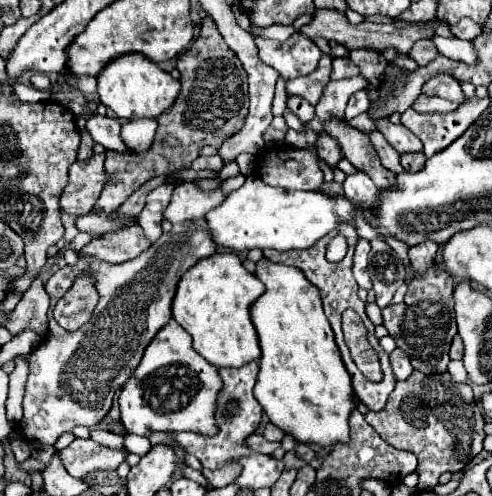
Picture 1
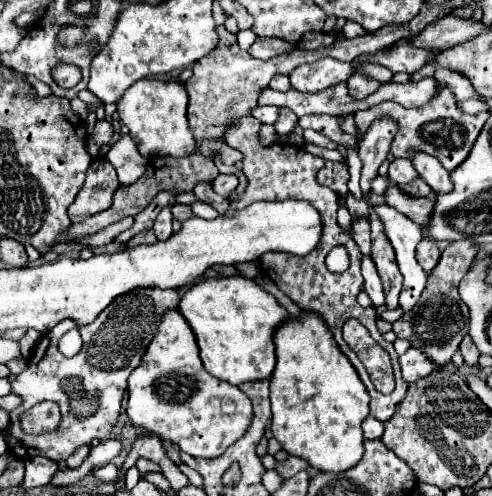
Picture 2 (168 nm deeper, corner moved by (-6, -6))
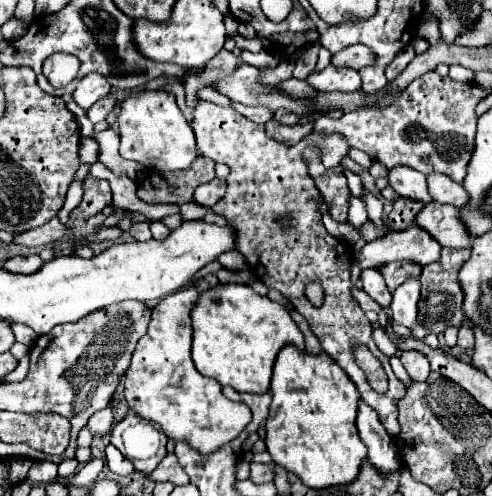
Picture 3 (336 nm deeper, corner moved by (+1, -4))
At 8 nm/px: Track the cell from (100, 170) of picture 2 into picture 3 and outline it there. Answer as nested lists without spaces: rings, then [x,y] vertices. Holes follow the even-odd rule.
[[[87,176],[83,182],[83,202],[71,212],[73,216],[95,216],[101,212],[105,206],[111,204],[111,190],[109,182],[97,180],[93,176]]]

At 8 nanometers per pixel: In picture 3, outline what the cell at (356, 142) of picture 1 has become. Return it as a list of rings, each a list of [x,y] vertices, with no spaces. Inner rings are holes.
[[[433,202],[421,210],[421,214],[415,218],[415,224],[425,228],[441,246],[447,248],[471,246],[471,234],[465,222],[461,222],[459,210],[453,206]]]

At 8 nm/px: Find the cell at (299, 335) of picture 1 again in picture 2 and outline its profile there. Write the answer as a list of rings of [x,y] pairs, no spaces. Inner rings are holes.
[[[304,312],[298,318],[286,318],[274,332],[276,346],[276,368],[270,378],[270,402],[272,402],[272,434],[292,456],[304,458],[310,466],[322,472],[344,472],[352,468],[364,454],[364,434],[360,424],[368,416],[370,396],[364,384],[358,380],[358,372],[350,360],[340,352],[332,332],[320,316]]]

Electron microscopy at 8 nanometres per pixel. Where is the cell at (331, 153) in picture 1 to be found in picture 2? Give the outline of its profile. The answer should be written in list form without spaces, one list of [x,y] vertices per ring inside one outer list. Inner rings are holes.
[[[326,162],[324,168],[318,172],[318,182],[322,186],[332,188],[340,194],[340,202],[344,204],[344,196],[348,194],[348,166],[344,162]]]

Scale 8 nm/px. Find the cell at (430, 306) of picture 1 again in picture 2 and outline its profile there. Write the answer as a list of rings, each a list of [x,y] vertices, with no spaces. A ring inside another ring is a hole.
[[[468,240],[448,244],[436,268],[428,274],[428,284],[416,308],[404,312],[402,318],[394,322],[394,334],[402,340],[408,340],[412,348],[420,348],[440,368],[452,362],[452,356],[458,350],[460,340],[468,334],[468,308],[458,296],[458,282],[468,272],[474,256],[476,256],[476,246]]]

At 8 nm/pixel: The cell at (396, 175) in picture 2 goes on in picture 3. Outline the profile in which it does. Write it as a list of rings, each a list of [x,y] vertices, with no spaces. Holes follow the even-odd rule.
[[[397,166],[397,168],[389,170],[389,182],[391,182],[391,188],[403,198],[413,198],[423,204],[433,202],[433,198],[429,196],[429,190],[427,190],[427,176],[419,174],[413,168]]]

